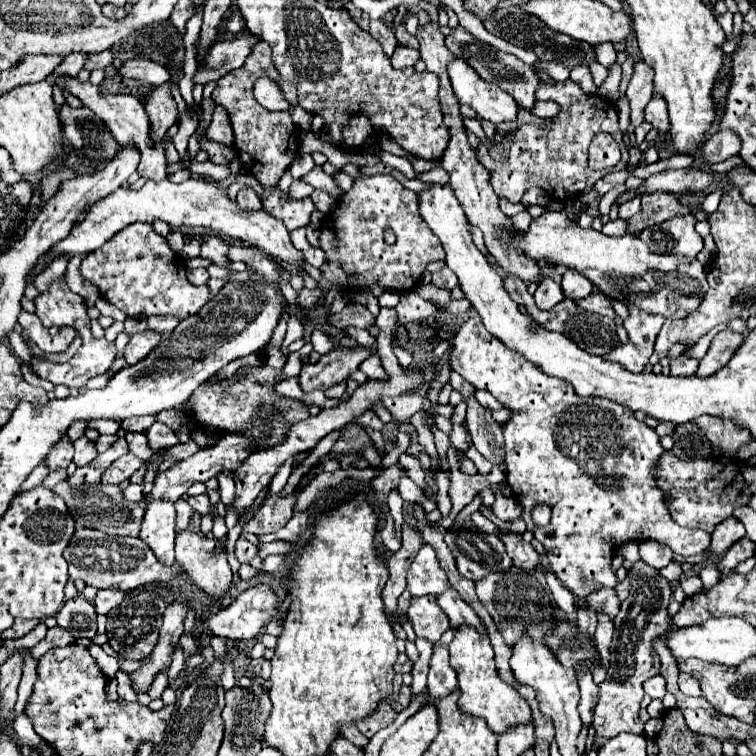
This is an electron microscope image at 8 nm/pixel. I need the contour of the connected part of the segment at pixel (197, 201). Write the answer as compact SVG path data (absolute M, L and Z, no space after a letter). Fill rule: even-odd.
M189 178L181 184L173 184L171 180L161 180L161 182L149 180L139 190L121 186L119 190L115 190L115 194L109 194L101 202L95 202L95 206L91 206L87 210L85 220L75 224L71 234L67 238L63 238L61 242L57 242L57 246L47 250L43 256L51 258L51 260L57 260L61 256L67 256L67 258L85 256L85 254L101 248L105 242L109 242L125 226L129 226L133 222L155 222L155 220L163 220L171 228L177 228L177 230L203 226L203 228L223 232L227 236L233 236L233 238L239 238L247 244L263 248L267 254L279 258L283 264L289 264L289 266L297 268L301 274L307 276L307 270L305 270L307 262L303 258L303 252L293 246L291 236L289 236L283 222L275 220L265 210L243 212L243 210L237 208L235 202L229 202L225 190L217 190L209 182L195 180L195 178Z

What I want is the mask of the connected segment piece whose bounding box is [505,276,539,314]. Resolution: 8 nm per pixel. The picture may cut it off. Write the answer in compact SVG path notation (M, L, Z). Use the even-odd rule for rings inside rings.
M515 276L505 278L505 290L509 292L509 296L511 296L517 304L525 304L531 314L533 314L533 312L539 312L537 306L535 306L535 302L533 302L533 296L527 292L523 280L519 280L519 278L515 278Z

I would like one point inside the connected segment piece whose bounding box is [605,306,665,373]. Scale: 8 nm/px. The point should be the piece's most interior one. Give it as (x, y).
(642, 327)

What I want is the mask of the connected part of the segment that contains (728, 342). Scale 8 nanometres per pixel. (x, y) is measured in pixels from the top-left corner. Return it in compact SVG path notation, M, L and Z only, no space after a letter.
M731 330L719 332L713 338L707 354L701 358L697 376L699 378L707 378L707 376L719 372L729 362L729 358L737 352L737 348L741 346L741 342L743 342L743 334L735 334Z

